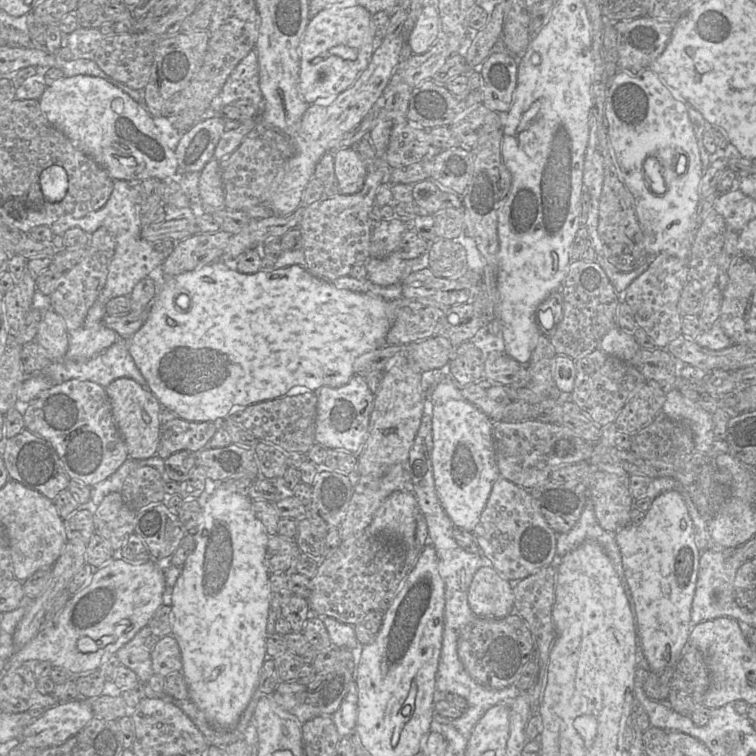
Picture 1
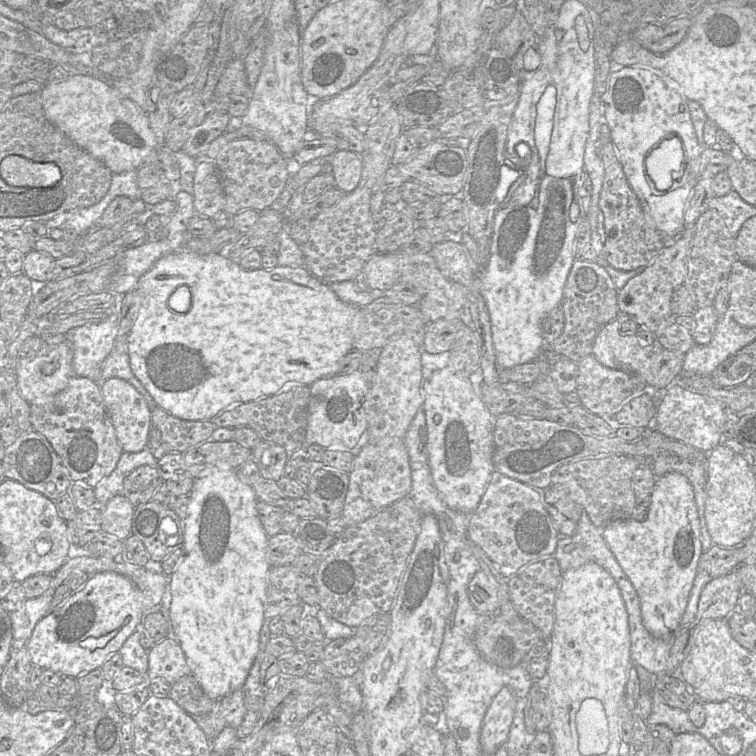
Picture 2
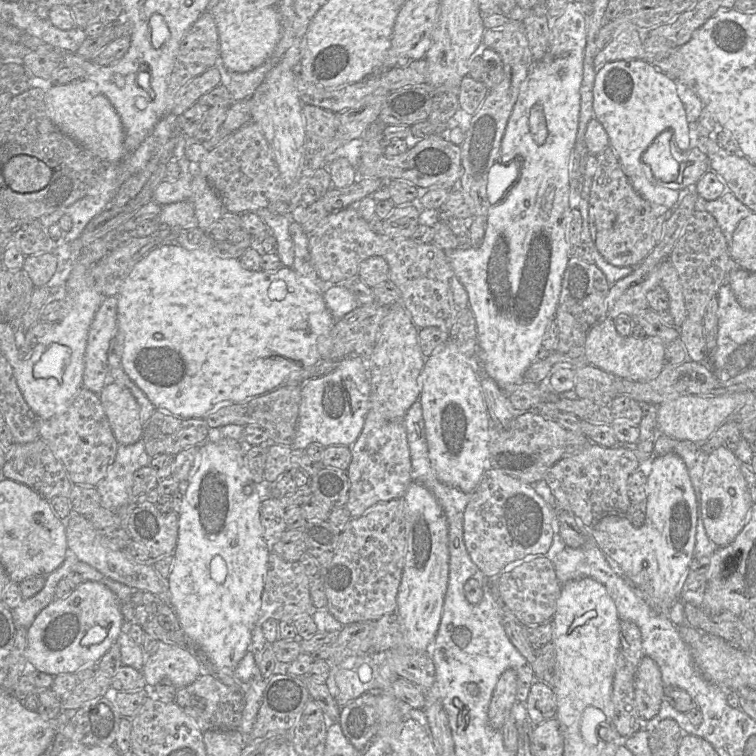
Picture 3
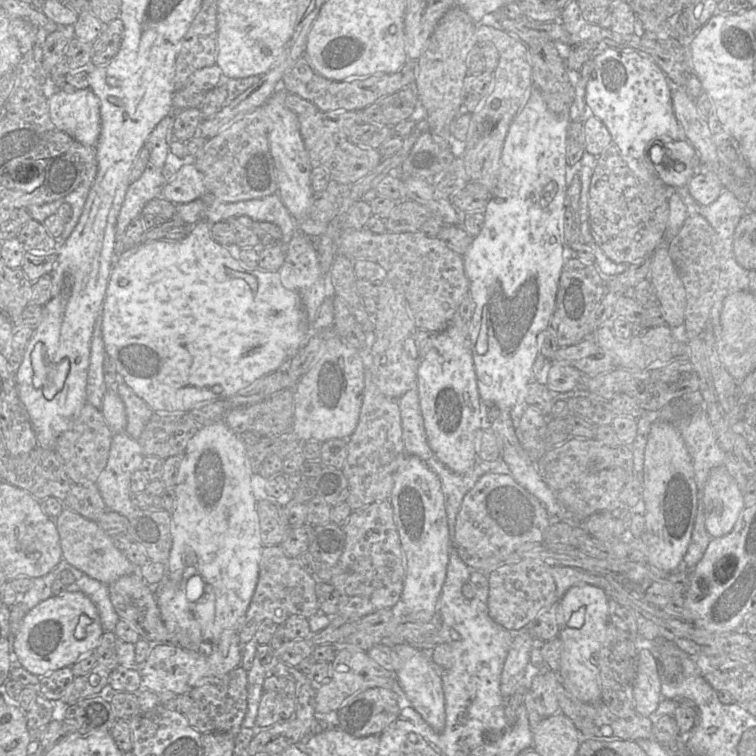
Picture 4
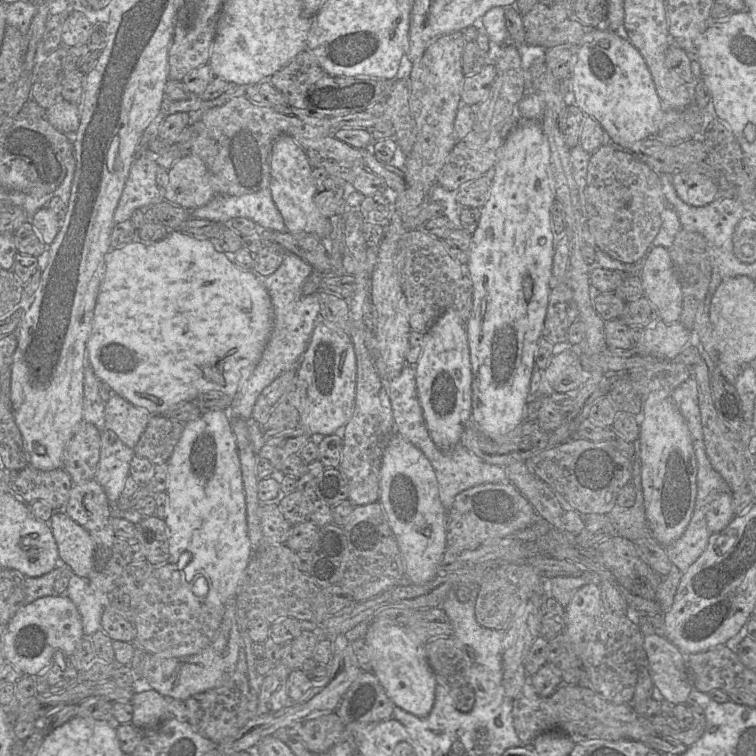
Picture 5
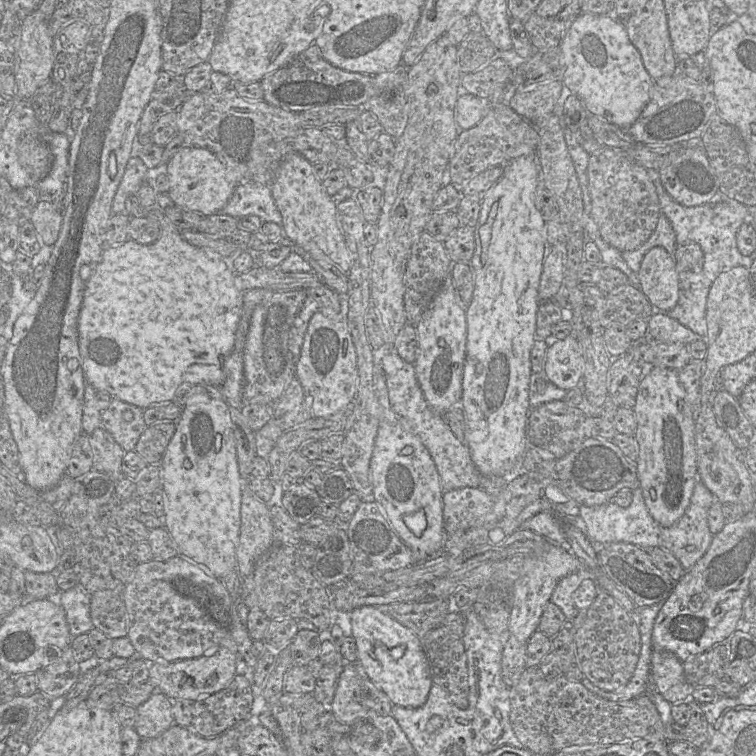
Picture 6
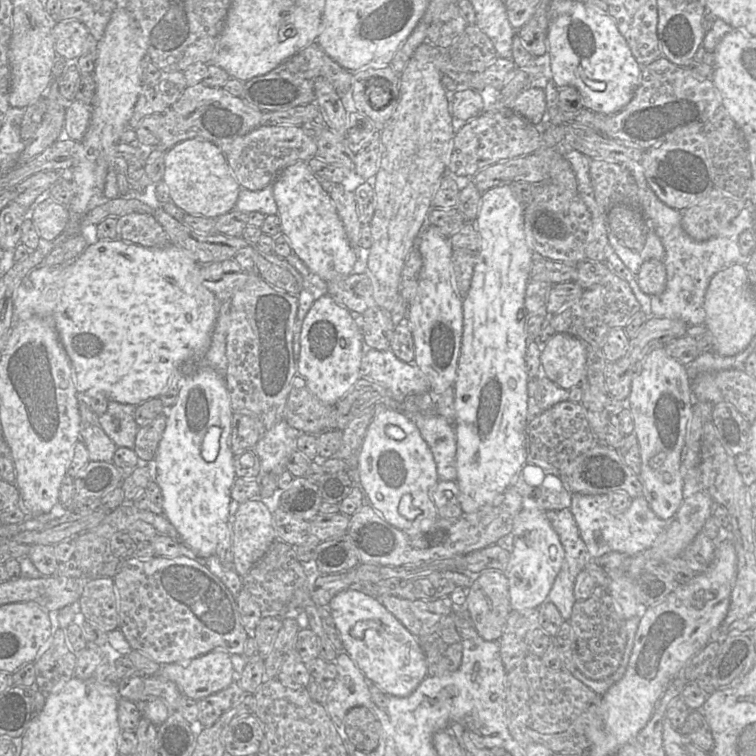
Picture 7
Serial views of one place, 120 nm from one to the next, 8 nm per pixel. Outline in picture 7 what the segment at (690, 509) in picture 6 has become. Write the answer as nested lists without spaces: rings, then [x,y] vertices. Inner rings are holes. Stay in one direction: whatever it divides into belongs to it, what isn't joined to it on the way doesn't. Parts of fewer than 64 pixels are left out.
[[[572,493],[570,510],[578,526],[580,536],[587,549],[592,550],[595,543],[597,555],[619,552],[627,555],[638,555],[650,548],[667,526],[667,522],[659,518],[649,507],[644,497],[632,499],[629,507],[618,515],[610,513],[609,495],[585,495]]]

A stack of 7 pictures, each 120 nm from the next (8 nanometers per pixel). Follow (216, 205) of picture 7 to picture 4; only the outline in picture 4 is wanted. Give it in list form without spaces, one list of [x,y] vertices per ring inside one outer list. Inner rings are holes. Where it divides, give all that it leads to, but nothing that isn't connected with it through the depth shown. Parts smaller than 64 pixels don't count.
[[[195,164],[180,167],[169,183],[162,190],[162,197],[175,204],[189,203],[207,194],[201,173]]]

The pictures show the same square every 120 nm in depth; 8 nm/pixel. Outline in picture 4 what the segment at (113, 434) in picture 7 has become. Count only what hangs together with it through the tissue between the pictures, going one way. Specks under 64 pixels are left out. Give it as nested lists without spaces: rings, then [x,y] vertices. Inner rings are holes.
[[[122,378],[117,385],[117,394],[125,406],[127,417],[125,433],[132,439],[138,440],[154,412],[132,391]]]

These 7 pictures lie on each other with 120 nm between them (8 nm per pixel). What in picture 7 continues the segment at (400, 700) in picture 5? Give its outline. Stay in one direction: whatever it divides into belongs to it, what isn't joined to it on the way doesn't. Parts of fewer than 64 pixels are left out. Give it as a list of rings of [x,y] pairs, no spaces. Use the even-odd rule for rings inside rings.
[[[348,588],[335,595],[328,604],[343,643],[344,650],[351,656],[365,677],[374,682],[387,695],[409,696],[428,675],[424,651],[411,632],[392,614],[379,599],[364,592],[365,588]]]

